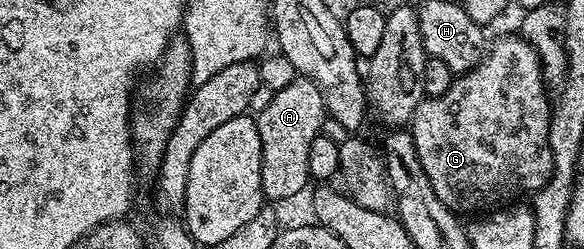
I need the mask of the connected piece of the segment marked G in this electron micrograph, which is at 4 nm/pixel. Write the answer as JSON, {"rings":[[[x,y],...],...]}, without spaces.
{"rings":[[[501,36],[488,45],[481,60],[469,72],[462,72],[443,94],[422,99],[413,111],[411,131],[419,162],[431,178],[431,187],[439,194],[439,202],[452,212],[488,213],[498,206],[509,206],[520,196],[537,192],[553,173],[553,155],[549,145],[551,96],[547,93],[539,54],[520,36]]]}

